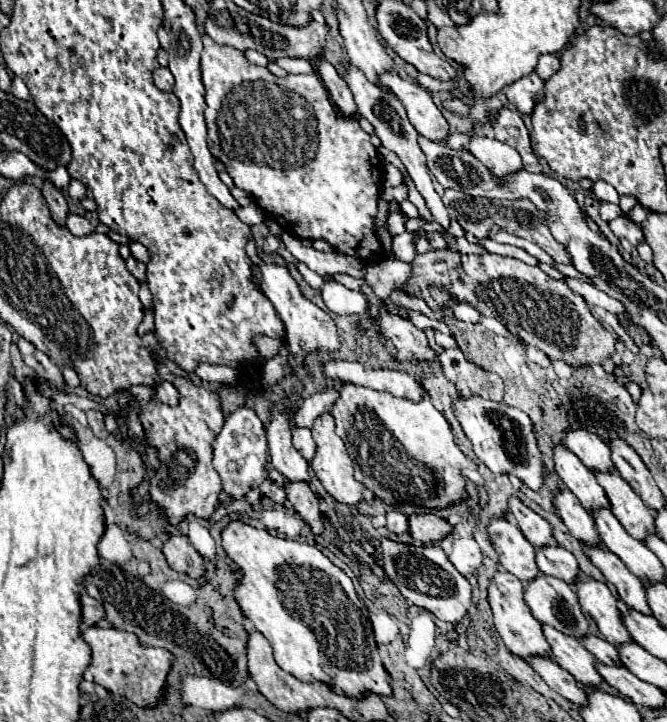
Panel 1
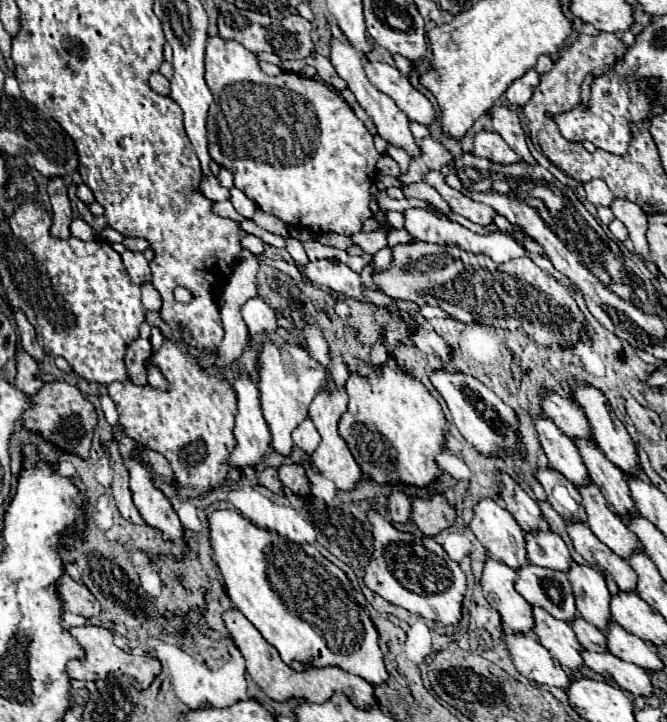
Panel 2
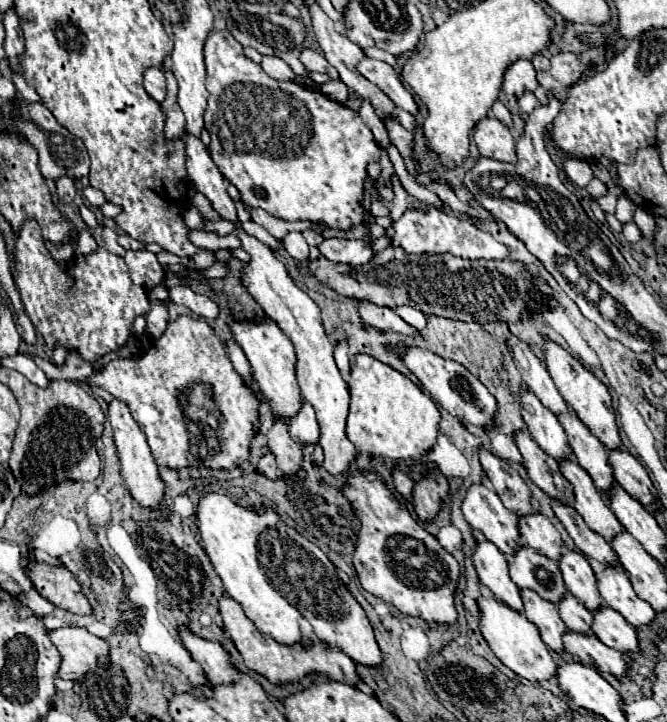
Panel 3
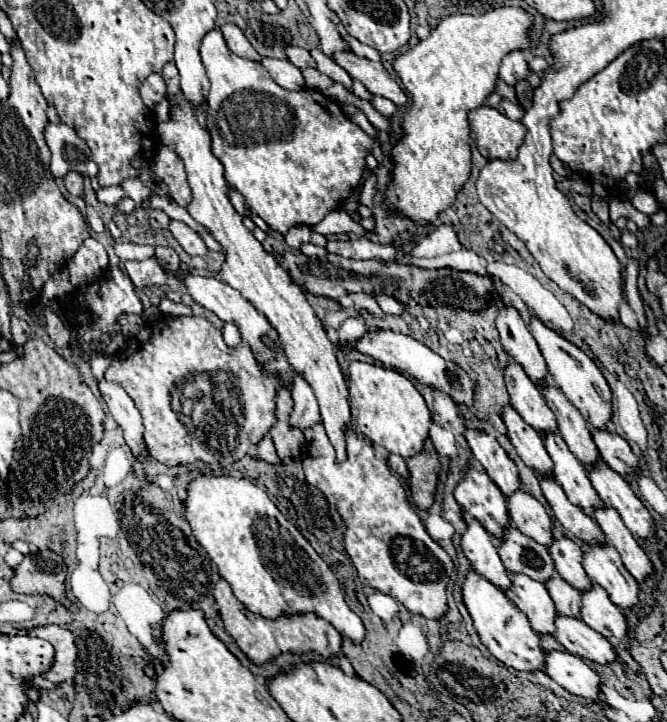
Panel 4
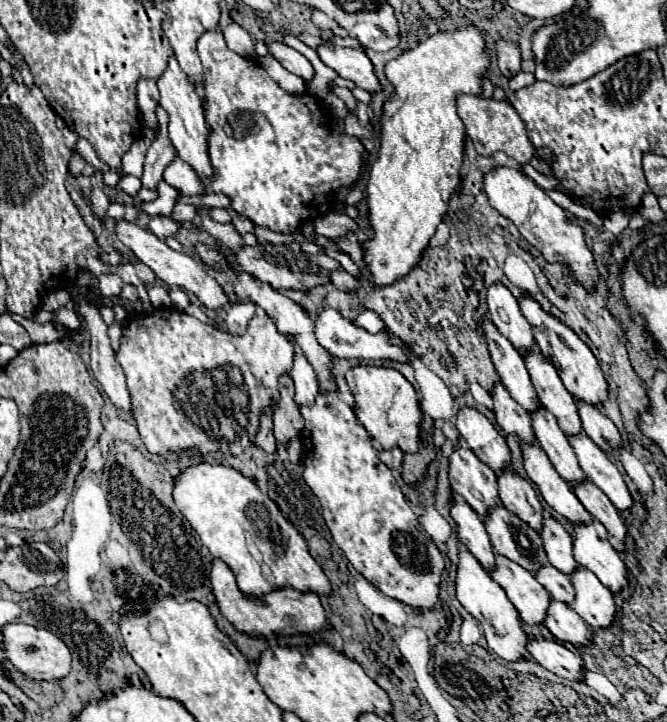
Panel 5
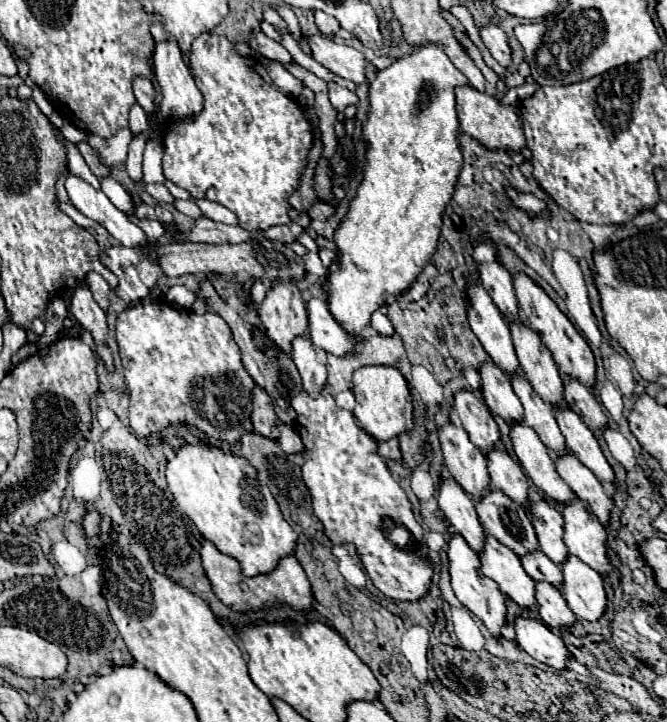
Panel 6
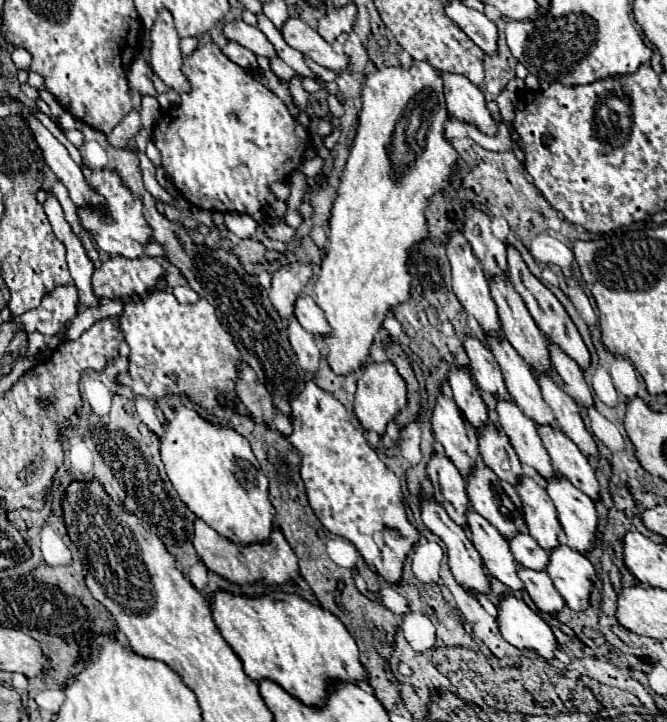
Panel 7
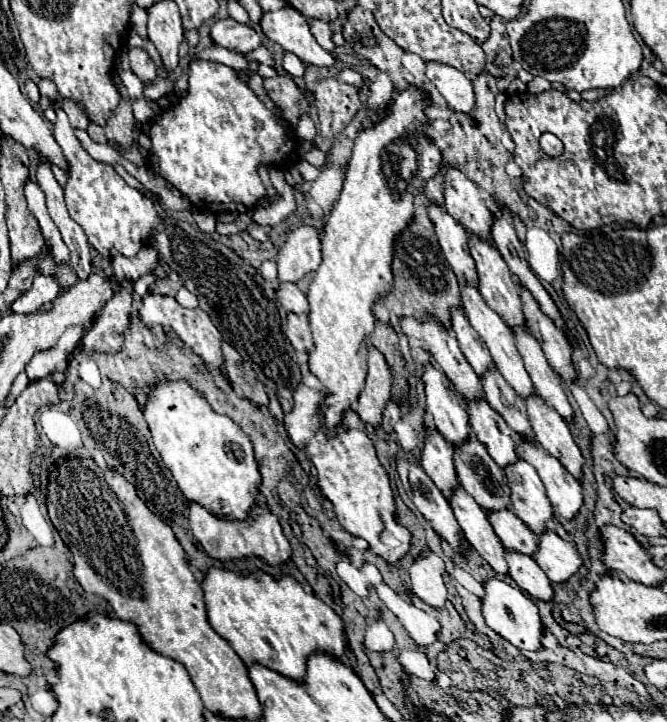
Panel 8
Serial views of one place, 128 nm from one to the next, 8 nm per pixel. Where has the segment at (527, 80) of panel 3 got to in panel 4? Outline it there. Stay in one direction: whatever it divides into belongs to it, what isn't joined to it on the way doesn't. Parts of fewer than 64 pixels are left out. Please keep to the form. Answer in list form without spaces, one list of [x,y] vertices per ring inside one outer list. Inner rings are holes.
[[[514,50],[514,52],[504,56],[502,66],[500,66],[500,78],[506,84],[514,86],[518,80],[524,80],[528,74],[530,74],[530,68],[528,68],[526,58],[524,58],[524,54],[520,50]]]

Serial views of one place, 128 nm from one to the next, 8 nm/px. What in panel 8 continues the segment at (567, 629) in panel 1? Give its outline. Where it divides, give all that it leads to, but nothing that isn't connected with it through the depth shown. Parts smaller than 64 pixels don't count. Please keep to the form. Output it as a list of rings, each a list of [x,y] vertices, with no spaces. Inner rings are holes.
[[[470,434],[468,440],[462,444],[454,446],[454,466],[458,474],[460,486],[486,510],[502,510],[510,508],[510,496],[508,496],[508,486],[504,486],[504,470],[492,460],[488,454],[486,446],[476,438],[476,434]]]

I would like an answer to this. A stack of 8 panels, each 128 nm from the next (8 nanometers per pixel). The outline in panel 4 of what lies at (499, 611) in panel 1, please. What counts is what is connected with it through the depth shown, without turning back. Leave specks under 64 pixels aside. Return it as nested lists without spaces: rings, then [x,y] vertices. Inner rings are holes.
[[[466,518],[466,532],[462,534],[460,546],[480,576],[484,576],[502,590],[510,588],[510,578],[498,556],[498,550],[490,534],[476,518]]]

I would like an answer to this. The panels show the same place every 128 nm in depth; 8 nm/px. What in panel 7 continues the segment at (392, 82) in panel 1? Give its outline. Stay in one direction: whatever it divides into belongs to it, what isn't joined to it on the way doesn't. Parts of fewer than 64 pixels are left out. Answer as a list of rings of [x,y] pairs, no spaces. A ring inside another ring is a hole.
[[[288,16],[282,28],[278,28],[282,38],[286,40],[288,46],[296,48],[304,56],[312,58],[316,64],[334,70],[334,72],[346,72],[348,58],[346,54],[338,54],[332,50],[332,46],[306,22],[302,22],[296,16]]]

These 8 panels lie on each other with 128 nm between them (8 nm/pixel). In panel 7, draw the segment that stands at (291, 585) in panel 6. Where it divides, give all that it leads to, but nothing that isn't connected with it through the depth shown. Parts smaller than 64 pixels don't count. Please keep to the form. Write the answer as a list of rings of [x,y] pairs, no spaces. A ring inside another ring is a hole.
[[[196,518],[194,548],[208,570],[212,570],[232,582],[238,582],[238,584],[252,584],[258,578],[262,578],[266,584],[282,584],[282,582],[294,580],[298,576],[298,558],[278,528],[272,530],[272,534],[266,542],[262,542],[262,544],[252,542],[252,544],[242,546],[242,544],[236,544],[236,542],[220,536],[212,526],[208,526],[204,520]]]

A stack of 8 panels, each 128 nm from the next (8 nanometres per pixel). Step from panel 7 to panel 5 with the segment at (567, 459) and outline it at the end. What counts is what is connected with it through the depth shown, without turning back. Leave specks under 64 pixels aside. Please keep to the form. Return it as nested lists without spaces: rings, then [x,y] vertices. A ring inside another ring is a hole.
[[[584,478],[582,482],[574,484],[574,494],[578,496],[578,500],[584,504],[584,508],[604,524],[604,528],[608,530],[608,540],[610,544],[622,552],[624,550],[624,540],[626,540],[626,526],[620,518],[618,508],[608,500],[608,496],[596,488],[596,484],[588,478]]]

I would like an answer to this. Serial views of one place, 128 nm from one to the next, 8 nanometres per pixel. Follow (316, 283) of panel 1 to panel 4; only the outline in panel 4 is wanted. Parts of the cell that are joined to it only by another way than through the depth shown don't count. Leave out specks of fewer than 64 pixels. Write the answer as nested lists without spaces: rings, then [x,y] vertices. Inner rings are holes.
[[[294,226],[294,228],[290,228],[290,232],[284,236],[284,240],[286,240],[286,244],[288,244],[290,248],[298,250],[300,244],[308,242],[310,232],[312,232],[312,230],[310,230],[308,226]]]

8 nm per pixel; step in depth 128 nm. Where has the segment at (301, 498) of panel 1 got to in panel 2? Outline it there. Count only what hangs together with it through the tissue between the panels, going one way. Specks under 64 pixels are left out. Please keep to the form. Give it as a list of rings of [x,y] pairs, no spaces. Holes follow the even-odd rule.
[[[282,464],[278,472],[280,472],[280,480],[286,490],[296,492],[300,496],[306,496],[310,492],[310,484],[308,484],[302,464]]]

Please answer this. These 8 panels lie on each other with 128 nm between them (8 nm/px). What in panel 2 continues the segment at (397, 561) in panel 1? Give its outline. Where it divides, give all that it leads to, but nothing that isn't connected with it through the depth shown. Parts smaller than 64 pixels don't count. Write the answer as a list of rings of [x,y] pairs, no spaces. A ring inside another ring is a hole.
[[[376,508],[368,510],[368,522],[374,538],[372,554],[364,568],[364,584],[390,604],[412,614],[420,614],[422,618],[442,624],[458,624],[466,592],[466,576],[458,562],[454,562],[432,536],[402,532],[382,518]]]

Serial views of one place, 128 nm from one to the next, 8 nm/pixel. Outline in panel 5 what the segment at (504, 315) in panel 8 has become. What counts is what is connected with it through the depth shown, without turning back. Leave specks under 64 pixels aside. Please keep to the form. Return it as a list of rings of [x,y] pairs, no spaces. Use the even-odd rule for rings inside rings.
[[[536,348],[530,352],[524,352],[524,364],[530,372],[530,378],[536,388],[540,404],[556,416],[562,432],[566,432],[566,434],[580,432],[582,424],[578,418],[576,402],[574,402],[572,394],[564,388],[552,362]]]

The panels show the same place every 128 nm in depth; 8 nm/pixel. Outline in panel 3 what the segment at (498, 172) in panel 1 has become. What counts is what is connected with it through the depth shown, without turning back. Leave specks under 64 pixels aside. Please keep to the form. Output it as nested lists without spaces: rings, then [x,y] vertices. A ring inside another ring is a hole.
[[[482,118],[476,124],[474,140],[480,150],[480,156],[494,158],[500,162],[516,162],[514,154],[514,136],[508,126],[504,126],[498,118]]]

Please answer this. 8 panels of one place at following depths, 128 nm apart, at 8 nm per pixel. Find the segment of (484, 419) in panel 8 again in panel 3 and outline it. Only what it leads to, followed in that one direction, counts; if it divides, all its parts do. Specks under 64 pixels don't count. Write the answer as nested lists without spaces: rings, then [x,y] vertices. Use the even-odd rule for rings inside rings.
[[[530,512],[526,516],[520,516],[518,528],[520,528],[520,544],[532,546],[538,552],[544,552],[544,556],[548,556],[552,560],[560,558],[562,538],[544,514]]]

